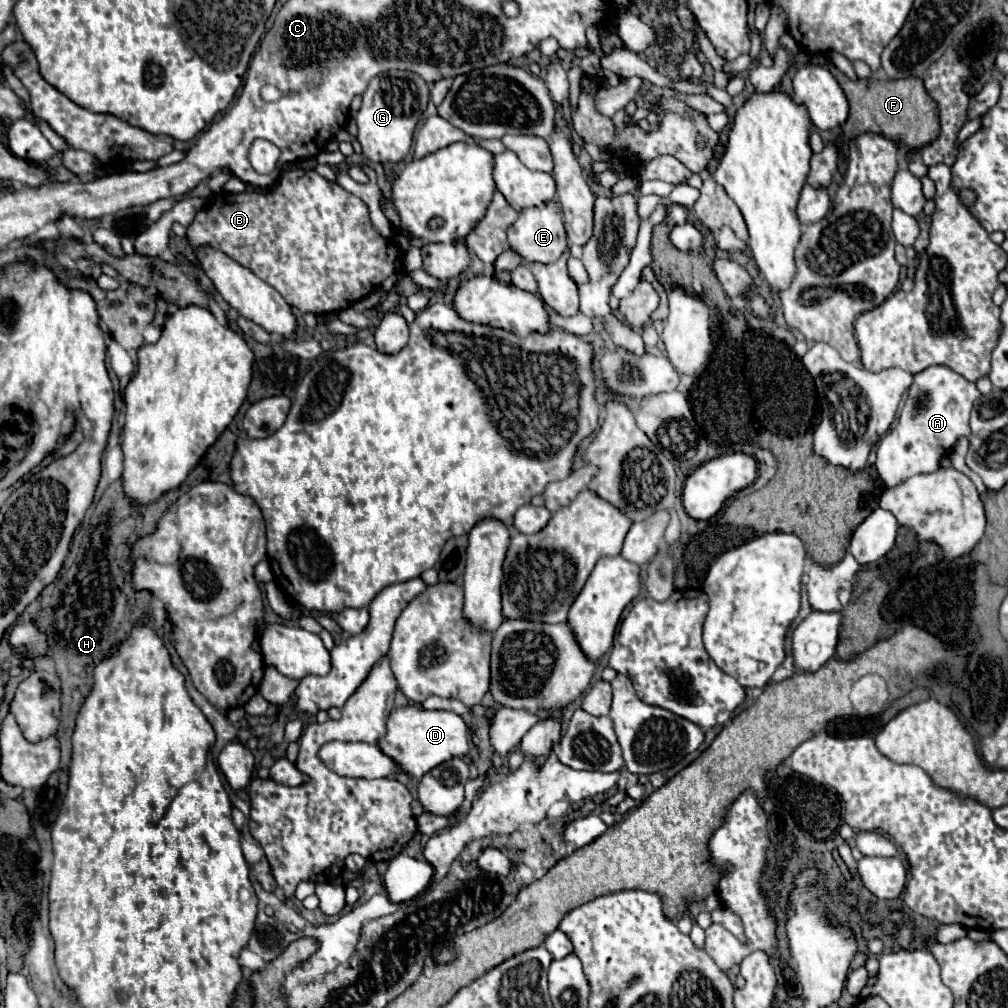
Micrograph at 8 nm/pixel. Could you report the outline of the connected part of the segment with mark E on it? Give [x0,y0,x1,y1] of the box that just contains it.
[508,202,566,264]

